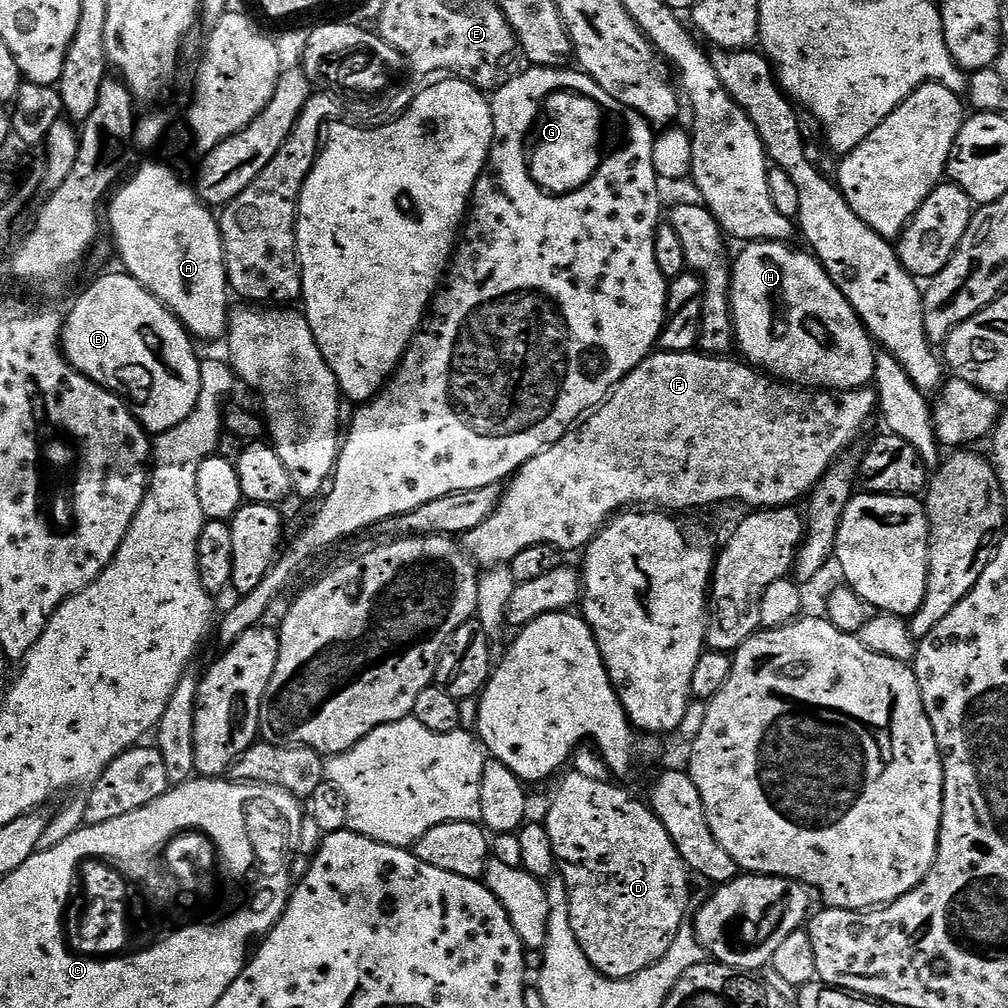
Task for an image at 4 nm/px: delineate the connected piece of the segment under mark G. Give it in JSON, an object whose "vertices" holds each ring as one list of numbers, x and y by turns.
{"vertices":[[563,85,548,89,544,96,536,100,535,112,532,113,526,135,521,140,521,155,528,162,530,178,539,188,551,190,556,194,587,187,590,180,599,176,599,172,602,171,606,155,604,139,608,136,608,120,610,120,610,114,605,102,597,99,597,95,589,95,586,89]]}

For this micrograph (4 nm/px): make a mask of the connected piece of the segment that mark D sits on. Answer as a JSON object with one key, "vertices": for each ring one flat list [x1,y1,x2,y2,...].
{"vertices":[[572,772,569,776,564,776,556,784,556,789,552,792,552,801,548,804,548,813,542,817,542,823,550,836,550,846,554,850,558,876,564,879,564,884,572,888,566,897,568,906,568,921,574,930,574,938,578,946,586,954,586,958,604,976,611,980,625,980,631,976,636,976,642,970,649,968,654,962,658,962,666,953,672,941,676,939,678,933,682,931,680,924,684,920,684,907,688,904,688,876,689,869,684,867,684,860,678,854,670,834,666,834,666,826,652,813,651,807,640,800,635,800,624,788,619,788,611,779,595,780,592,776,583,776,580,772]]}

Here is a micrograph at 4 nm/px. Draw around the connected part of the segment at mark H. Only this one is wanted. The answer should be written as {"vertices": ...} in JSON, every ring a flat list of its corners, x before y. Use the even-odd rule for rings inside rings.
{"vertices":[[757,240,743,245,740,257,731,261,732,326,734,344,747,363,767,375,809,390,848,392,873,383,877,349,850,302,838,290,824,265,811,251,799,252,788,242]]}

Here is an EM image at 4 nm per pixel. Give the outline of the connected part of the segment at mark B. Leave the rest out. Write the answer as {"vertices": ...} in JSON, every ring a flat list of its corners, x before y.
{"vertices":[[123,271,98,277,77,298,68,316,66,312,63,317,60,342,68,363,98,386,123,397,136,415,136,421,149,434,159,434,178,426,198,402,201,357,192,349,193,337,151,292]]}

